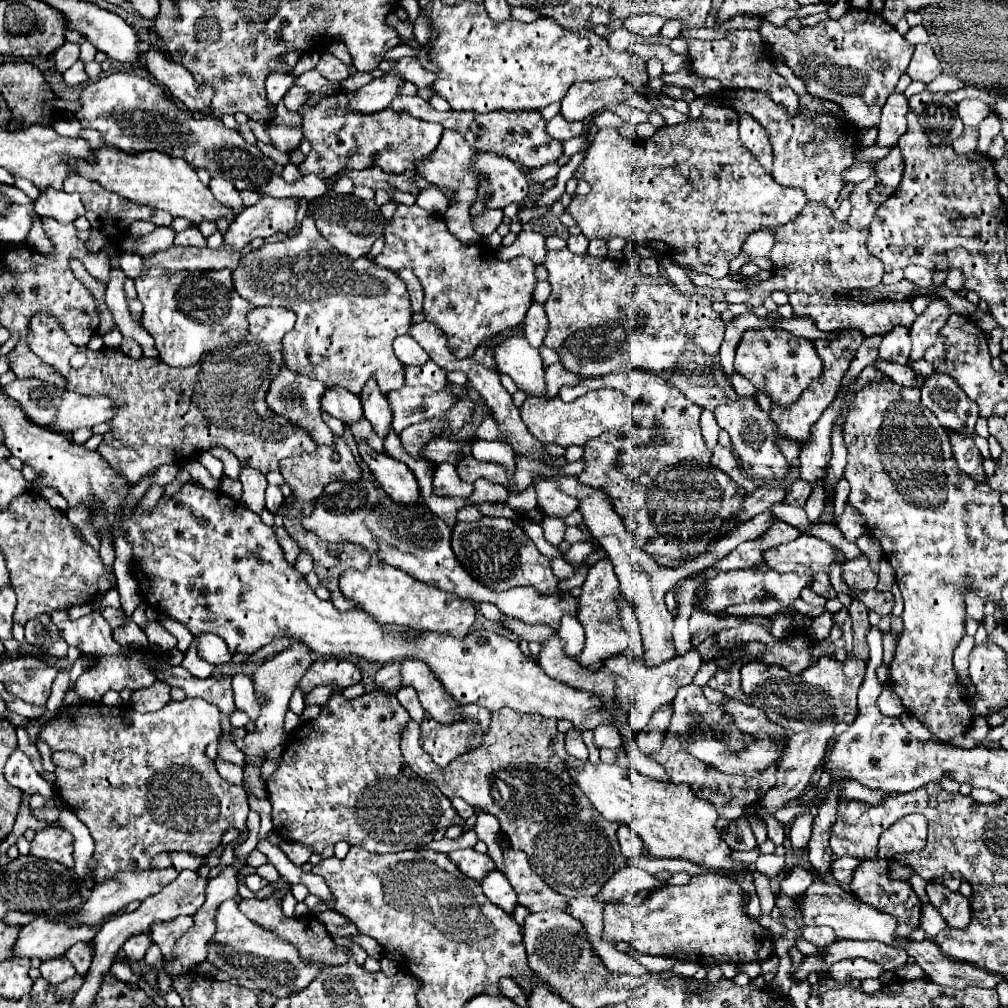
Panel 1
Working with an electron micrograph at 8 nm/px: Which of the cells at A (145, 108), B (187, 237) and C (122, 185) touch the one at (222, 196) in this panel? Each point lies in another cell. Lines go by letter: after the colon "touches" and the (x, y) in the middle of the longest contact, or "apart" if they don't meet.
A: touches (228, 180)
B: apart
C: touches (219, 201)

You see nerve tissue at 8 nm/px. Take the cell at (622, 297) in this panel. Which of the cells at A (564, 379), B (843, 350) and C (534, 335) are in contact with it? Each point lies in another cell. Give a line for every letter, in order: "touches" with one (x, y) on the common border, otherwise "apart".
A: touches (570, 371)
B: touches (775, 422)
C: touches (548, 324)

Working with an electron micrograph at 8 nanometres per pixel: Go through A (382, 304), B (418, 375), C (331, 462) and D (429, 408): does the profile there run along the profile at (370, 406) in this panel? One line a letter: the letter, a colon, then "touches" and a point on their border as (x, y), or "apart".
A: touches (376, 382)
B: apart
C: apart
D: touches (389, 408)

